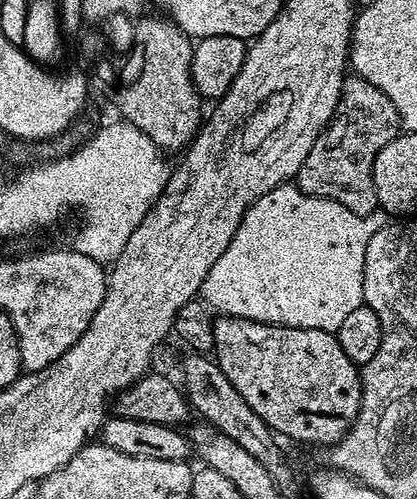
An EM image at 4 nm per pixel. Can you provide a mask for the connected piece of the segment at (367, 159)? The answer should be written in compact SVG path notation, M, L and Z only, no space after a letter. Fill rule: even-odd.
M349 76L332 121L310 147L310 155L306 155L306 163L297 171L294 184L306 195L337 201L358 215L377 212L372 174L375 157L401 133L400 116L388 96L366 83L366 79Z

